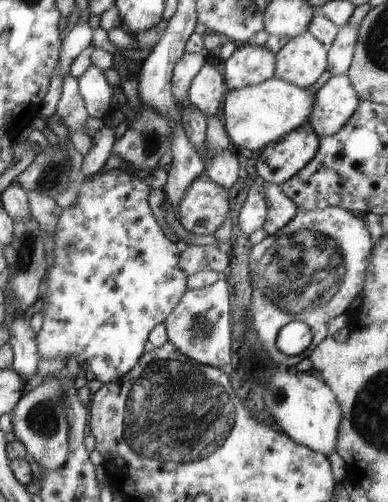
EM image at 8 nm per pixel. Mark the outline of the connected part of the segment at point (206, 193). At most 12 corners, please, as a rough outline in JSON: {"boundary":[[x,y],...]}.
{"boundary":[[197,175],[177,219],[193,235],[213,235],[231,213],[229,191]]}

